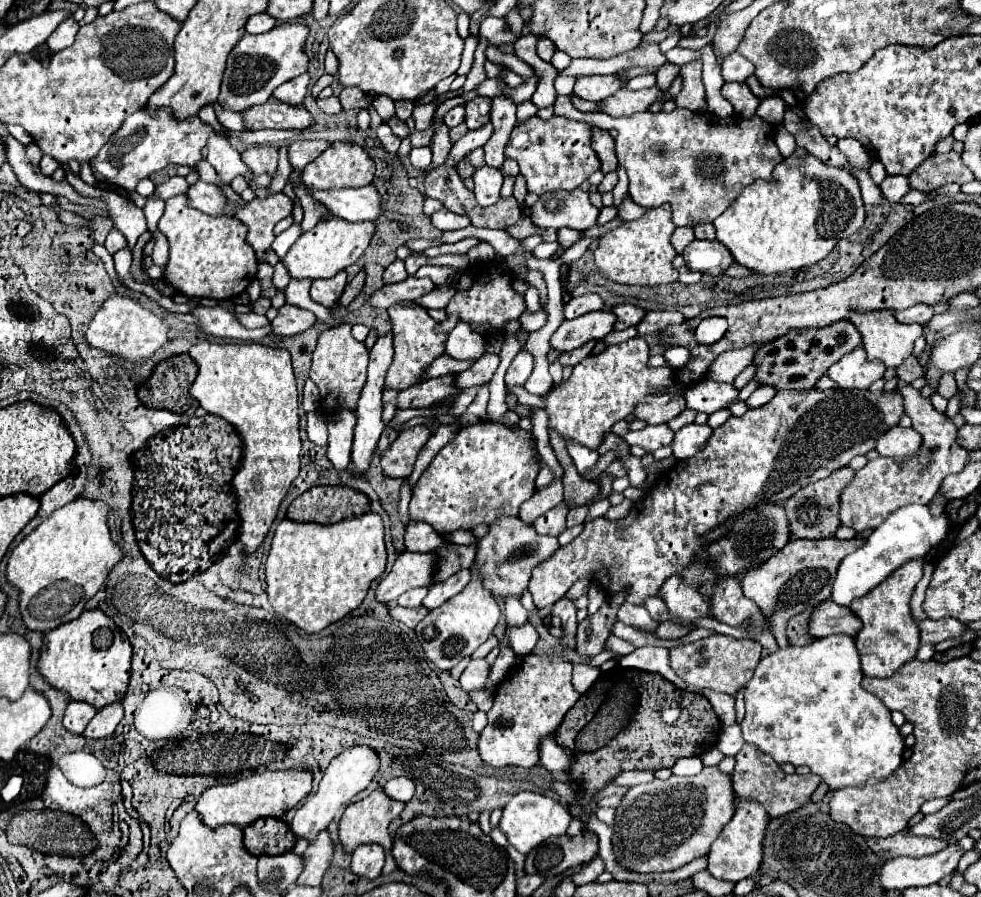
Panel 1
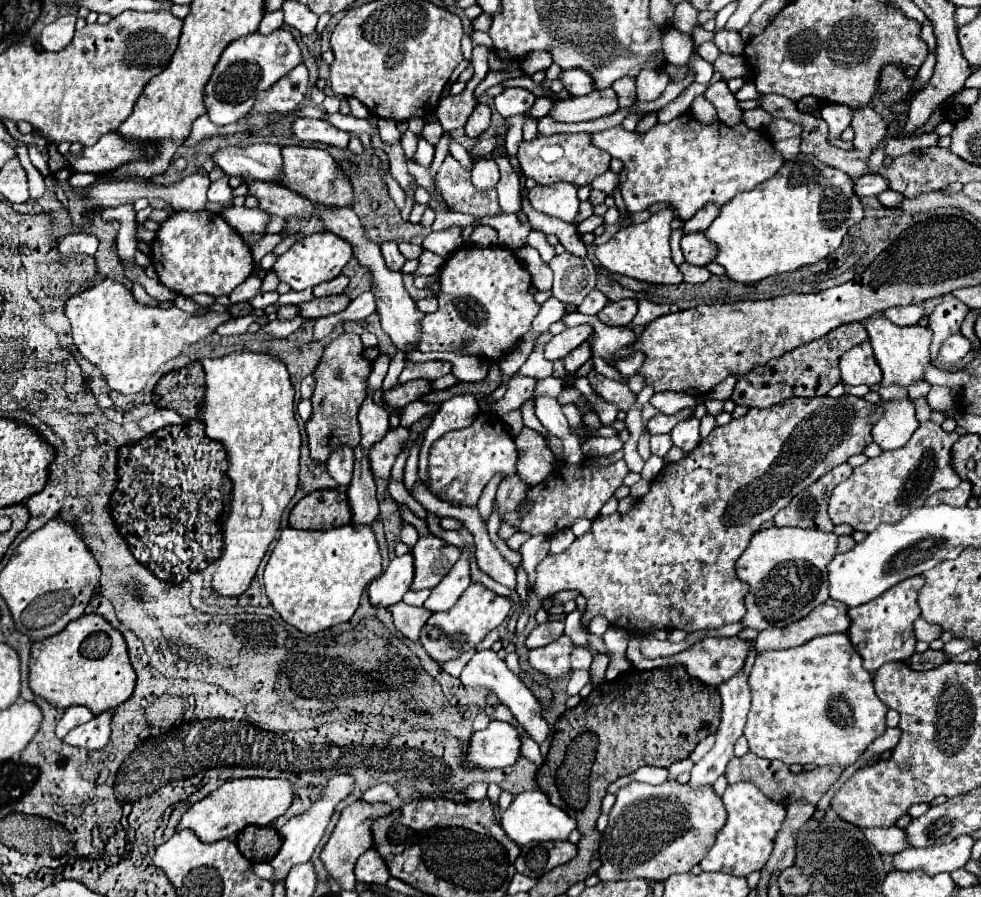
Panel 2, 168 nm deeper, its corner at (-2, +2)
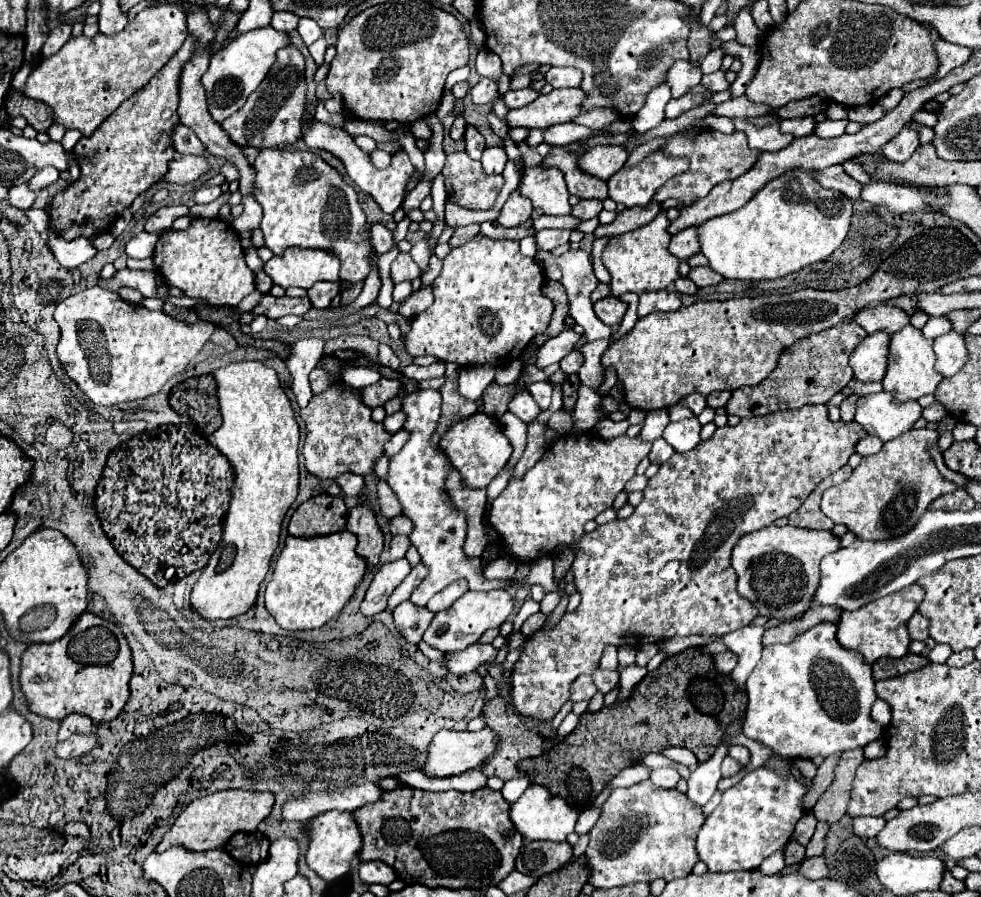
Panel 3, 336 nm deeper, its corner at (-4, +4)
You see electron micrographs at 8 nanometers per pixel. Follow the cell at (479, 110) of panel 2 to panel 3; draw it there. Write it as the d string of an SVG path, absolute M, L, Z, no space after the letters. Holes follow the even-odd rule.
M467 126L467 132L465 132L465 144L467 144L467 154L473 158L473 160L479 160L483 150L485 150L485 140L483 136L477 132L477 128L473 126Z

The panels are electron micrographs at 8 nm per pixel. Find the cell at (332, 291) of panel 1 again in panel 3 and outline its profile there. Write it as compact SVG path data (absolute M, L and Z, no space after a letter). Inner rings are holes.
M317 282L313 288L309 288L309 300L313 308L329 308L329 302L339 294L337 282Z

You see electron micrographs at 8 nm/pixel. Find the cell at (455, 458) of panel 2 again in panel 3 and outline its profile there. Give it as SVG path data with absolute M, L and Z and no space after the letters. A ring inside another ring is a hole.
M475 412L469 418L463 418L455 422L439 440L439 446L443 452L447 452L451 464L461 472L463 480L471 488L487 488L487 484L499 474L499 470L507 464L513 446L505 438L499 422L485 412Z

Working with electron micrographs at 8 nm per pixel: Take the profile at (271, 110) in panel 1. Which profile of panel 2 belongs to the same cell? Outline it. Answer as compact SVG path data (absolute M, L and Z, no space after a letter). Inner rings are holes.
M297 118L293 122L293 132L295 132L295 138L303 142L323 142L323 144L333 144L341 148L345 148L349 142L347 132L337 130L335 126L317 118Z

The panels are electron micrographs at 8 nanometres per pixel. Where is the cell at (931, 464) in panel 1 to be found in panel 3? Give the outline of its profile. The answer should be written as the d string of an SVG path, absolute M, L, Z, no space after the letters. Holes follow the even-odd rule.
M921 428L885 442L877 454L865 456L843 484L825 490L821 512L835 524L845 524L859 540L885 540L907 534L935 498L957 490L953 482L947 482L939 474L927 452L927 446L937 442L937 438L935 430Z

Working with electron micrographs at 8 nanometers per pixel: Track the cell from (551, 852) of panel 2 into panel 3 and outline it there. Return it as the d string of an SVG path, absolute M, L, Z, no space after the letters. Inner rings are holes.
M527 842L523 844L515 870L533 878L543 878L569 862L573 848L567 842Z

